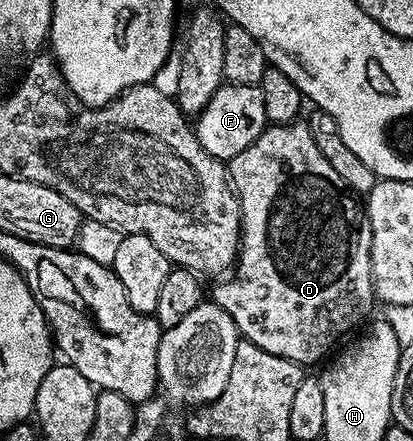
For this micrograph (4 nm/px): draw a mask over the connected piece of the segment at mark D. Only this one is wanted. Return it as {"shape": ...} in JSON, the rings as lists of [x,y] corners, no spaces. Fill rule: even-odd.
{"shape":[[[306,122],[276,123],[268,125],[266,129],[249,145],[249,149],[241,149],[237,157],[227,163],[227,174],[235,195],[239,198],[239,216],[241,217],[241,242],[239,244],[239,258],[233,268],[232,279],[224,278],[215,288],[210,288],[210,302],[217,304],[229,317],[233,317],[235,328],[246,342],[257,345],[257,349],[265,349],[265,353],[273,353],[273,357],[285,357],[289,361],[300,365],[315,363],[323,359],[331,351],[331,346],[342,335],[347,335],[371,311],[371,303],[376,302],[375,286],[371,280],[371,230],[364,204],[357,198],[355,192],[341,181],[340,175],[325,161],[321,149],[317,149],[317,141],[313,141],[313,133]]]}

